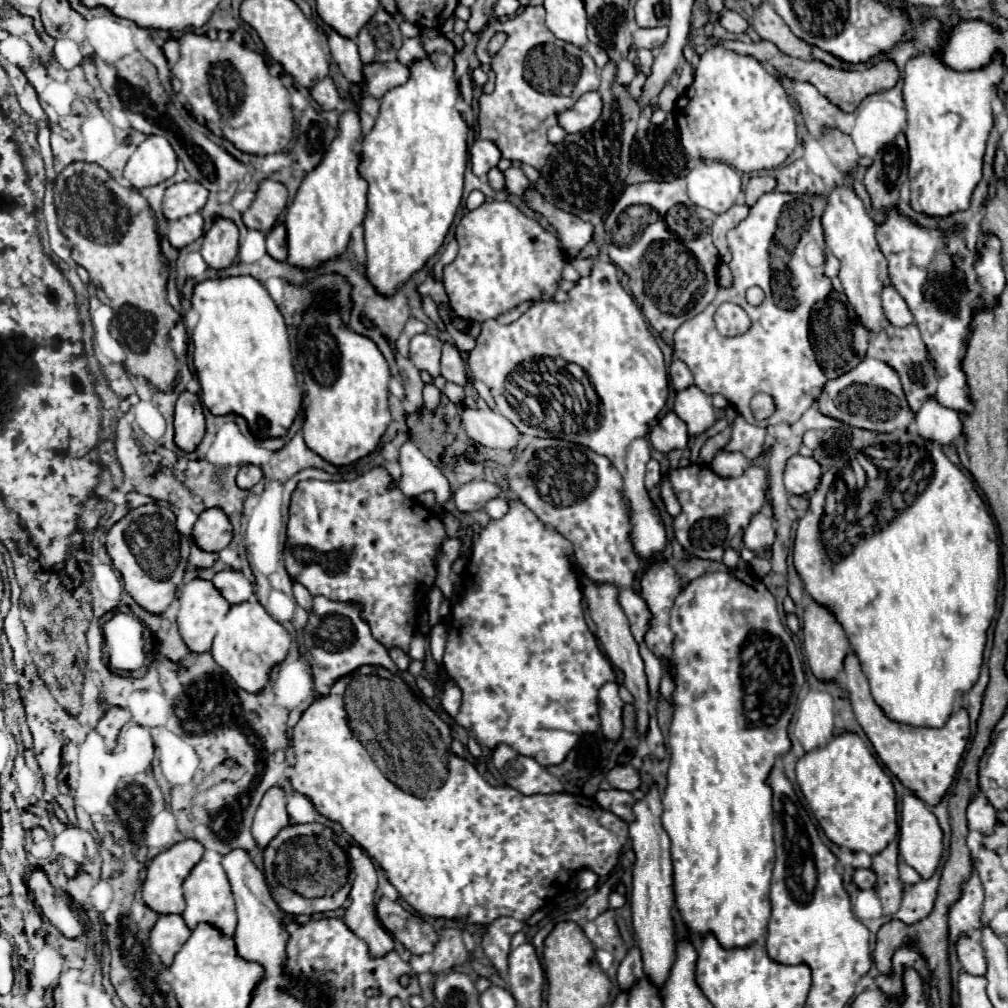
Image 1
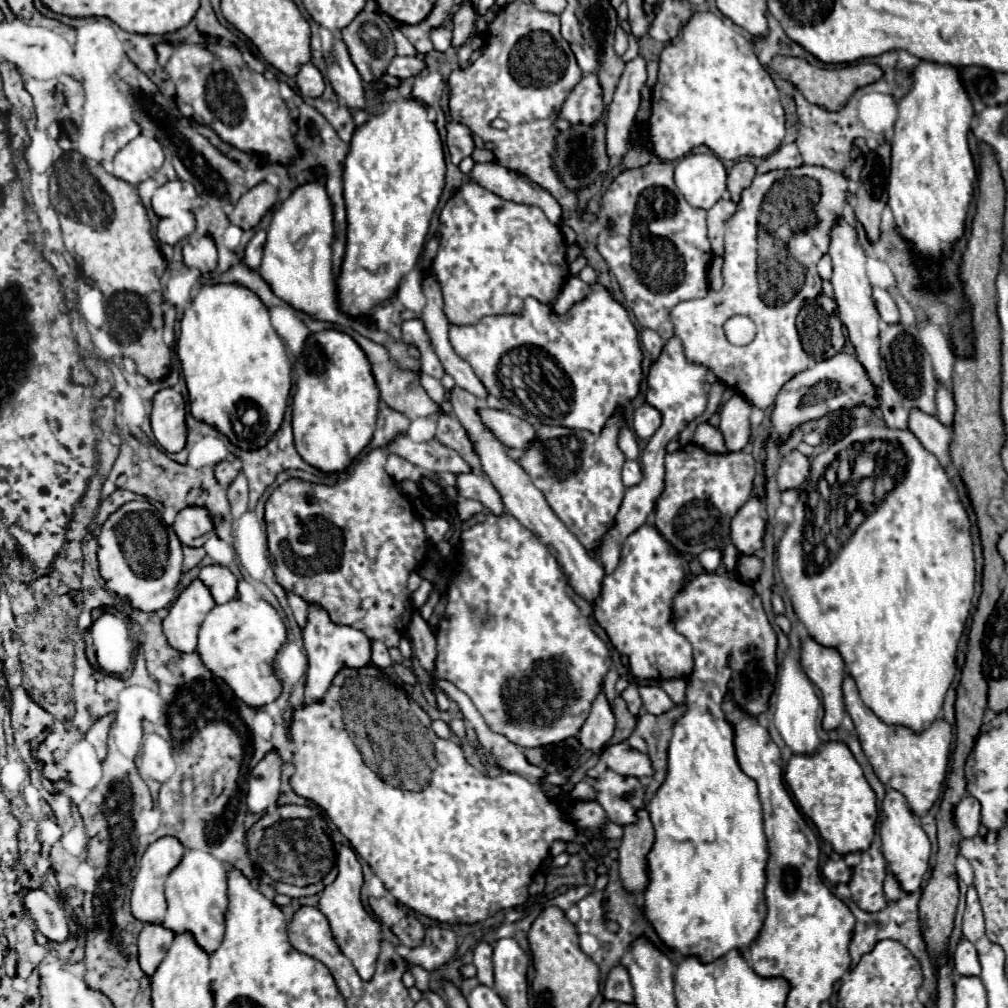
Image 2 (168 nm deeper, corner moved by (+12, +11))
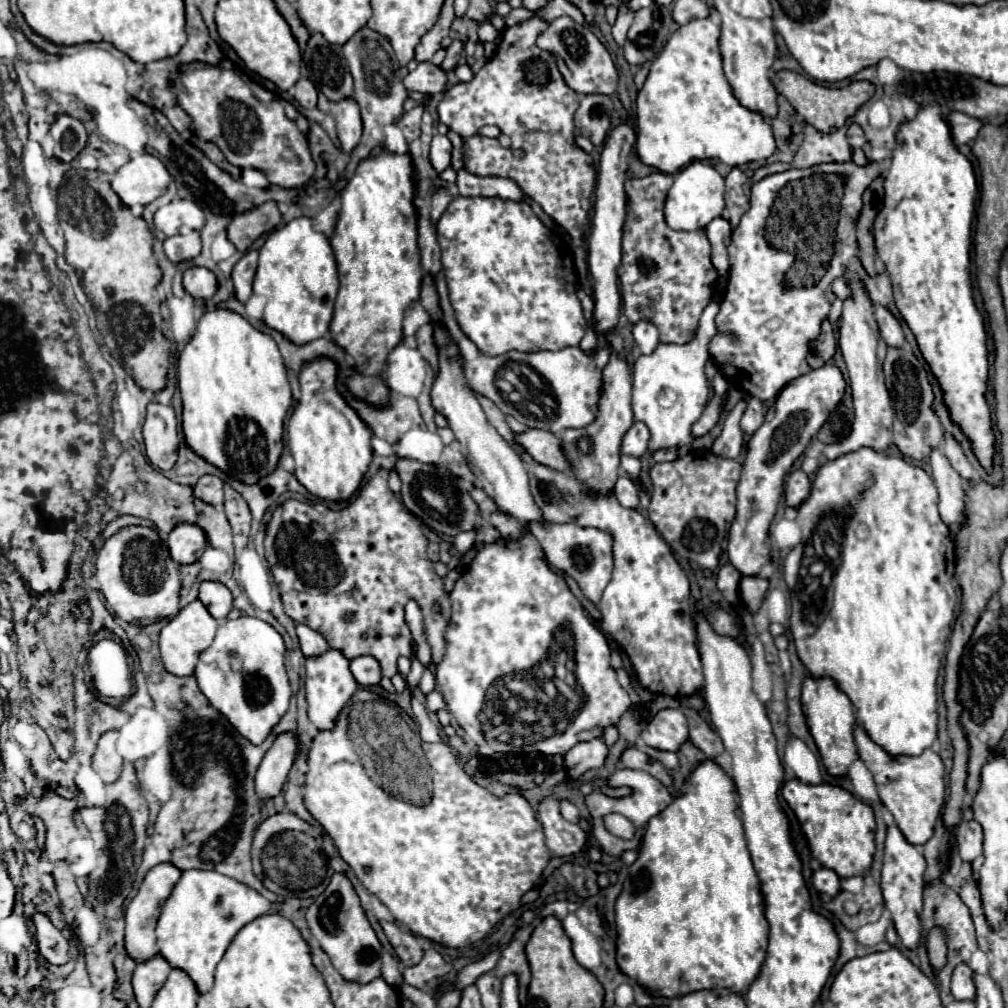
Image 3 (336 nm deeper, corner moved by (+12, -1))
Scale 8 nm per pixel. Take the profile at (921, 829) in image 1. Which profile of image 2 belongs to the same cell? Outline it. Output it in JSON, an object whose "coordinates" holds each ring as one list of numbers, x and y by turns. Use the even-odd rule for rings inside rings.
{"coordinates":[[888,789,886,797,882,801,880,839,882,839,882,853,888,861,886,867,900,881,902,891,906,891,906,893,918,891,920,883,922,883,922,875,926,873,928,861,930,861,930,839,928,839,926,831,922,829,918,817,908,807,904,795,898,793,896,789]]}

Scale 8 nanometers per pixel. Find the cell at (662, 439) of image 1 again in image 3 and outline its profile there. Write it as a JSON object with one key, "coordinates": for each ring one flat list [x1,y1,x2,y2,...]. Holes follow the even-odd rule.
{"coordinates":[[636,421,624,435,622,439,622,455,632,455,632,457,642,457,648,453,648,439,650,439,650,431,646,429,646,425,642,425,640,421]]}

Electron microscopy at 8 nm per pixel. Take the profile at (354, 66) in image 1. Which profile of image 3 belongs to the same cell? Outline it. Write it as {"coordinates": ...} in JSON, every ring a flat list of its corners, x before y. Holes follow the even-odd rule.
{"coordinates":[[354,99,334,103,330,107,330,115,336,119,336,131,342,151,352,153,352,149,360,143,362,135,362,119,358,113,358,103]]}

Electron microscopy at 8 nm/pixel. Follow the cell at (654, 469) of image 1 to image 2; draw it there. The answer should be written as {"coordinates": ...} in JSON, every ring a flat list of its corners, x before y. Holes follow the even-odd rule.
{"coordinates":[[626,461,624,463,624,469,622,469,622,483,626,487,632,487,632,485,640,483,640,479,642,479,640,463,638,461]]}

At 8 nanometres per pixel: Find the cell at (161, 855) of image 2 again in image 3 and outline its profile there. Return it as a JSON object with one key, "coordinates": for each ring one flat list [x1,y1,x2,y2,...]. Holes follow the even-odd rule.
{"coordinates":[[160,863,156,867,152,867,146,877,144,877,144,883,140,885,136,897,130,901,130,905,126,907,126,935,124,935,124,945,126,945,126,953,130,959,134,959,136,963,144,963,152,957,156,957,158,953,158,947,156,947,156,921,160,917,160,911,162,911,162,905,166,903,166,899,170,897,174,885,178,883,180,879,180,871,174,867,174,865,166,865,166,863]]}

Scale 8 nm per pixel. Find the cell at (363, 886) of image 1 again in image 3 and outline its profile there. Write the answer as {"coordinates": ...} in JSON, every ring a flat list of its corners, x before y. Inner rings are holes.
{"coordinates":[[332,875,326,891,320,893,308,907,306,921,312,937,330,957,334,969,342,975,342,979,354,983,372,983,380,977,380,941,360,907,352,883,344,875]]}

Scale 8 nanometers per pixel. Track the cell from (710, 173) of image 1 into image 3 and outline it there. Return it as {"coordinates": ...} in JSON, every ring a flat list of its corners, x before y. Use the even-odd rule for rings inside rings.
{"coordinates":[[692,161,682,171,676,173,674,185,668,191,664,203,666,223,674,231,694,231,704,229,712,219,720,217,724,211,724,177,708,163]]}

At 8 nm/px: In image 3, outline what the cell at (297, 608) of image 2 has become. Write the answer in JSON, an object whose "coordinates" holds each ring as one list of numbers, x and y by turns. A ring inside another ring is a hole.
{"coordinates":[[296,625,296,633,300,639,300,647,302,647,304,657,320,657,330,649,326,639,318,631,310,629,308,625]]}

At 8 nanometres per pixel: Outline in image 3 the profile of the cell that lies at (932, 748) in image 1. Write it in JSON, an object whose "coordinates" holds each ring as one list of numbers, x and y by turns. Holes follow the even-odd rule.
{"coordinates":[[856,727,854,737,858,755,876,781,880,801,894,815,898,829,902,831,908,843,924,845,934,835,934,825,940,817,940,809,946,795,942,759,932,749,926,749,918,757,892,757,882,747,878,747,862,727]]}

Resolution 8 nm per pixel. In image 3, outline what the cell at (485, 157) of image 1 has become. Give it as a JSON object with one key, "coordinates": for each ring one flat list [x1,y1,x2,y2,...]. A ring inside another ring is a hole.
{"coordinates":[[434,135,430,143,430,163,436,173,450,167,450,149,452,149,452,143,448,141,446,135]]}

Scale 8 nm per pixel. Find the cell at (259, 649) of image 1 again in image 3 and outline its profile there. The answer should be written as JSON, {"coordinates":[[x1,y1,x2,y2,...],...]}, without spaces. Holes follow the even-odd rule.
{"coordinates":[[238,617,234,621,226,619,218,625,214,643,196,663,194,677,200,691,252,745,262,745,288,709,292,691,284,667,284,653,284,641,272,625,258,617]]}

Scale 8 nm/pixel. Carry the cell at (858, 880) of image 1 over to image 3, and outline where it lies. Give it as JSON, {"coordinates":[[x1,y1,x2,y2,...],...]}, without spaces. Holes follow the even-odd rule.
{"coordinates":[[822,867,822,869,814,871,814,875,812,875,812,885,814,885,816,891,826,893,826,895,830,895,830,897,834,897,834,895,840,893,840,877,838,877,832,869,824,869,824,867]]}

